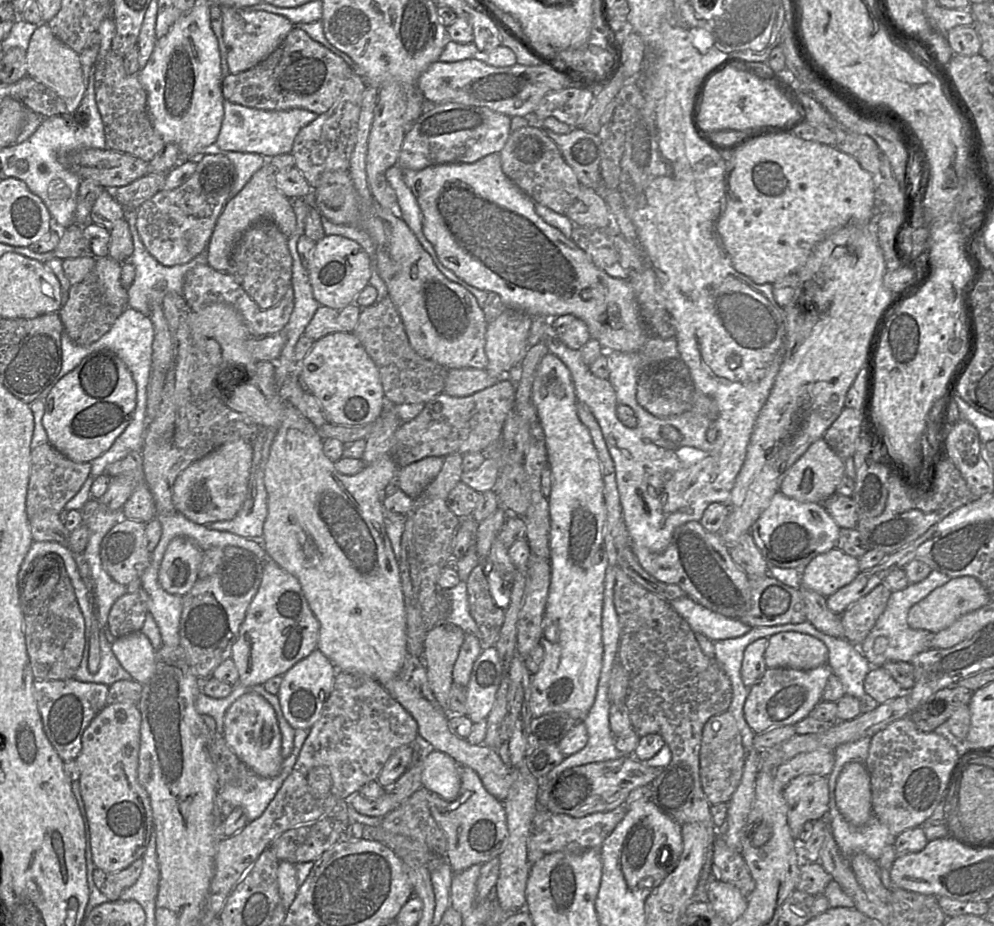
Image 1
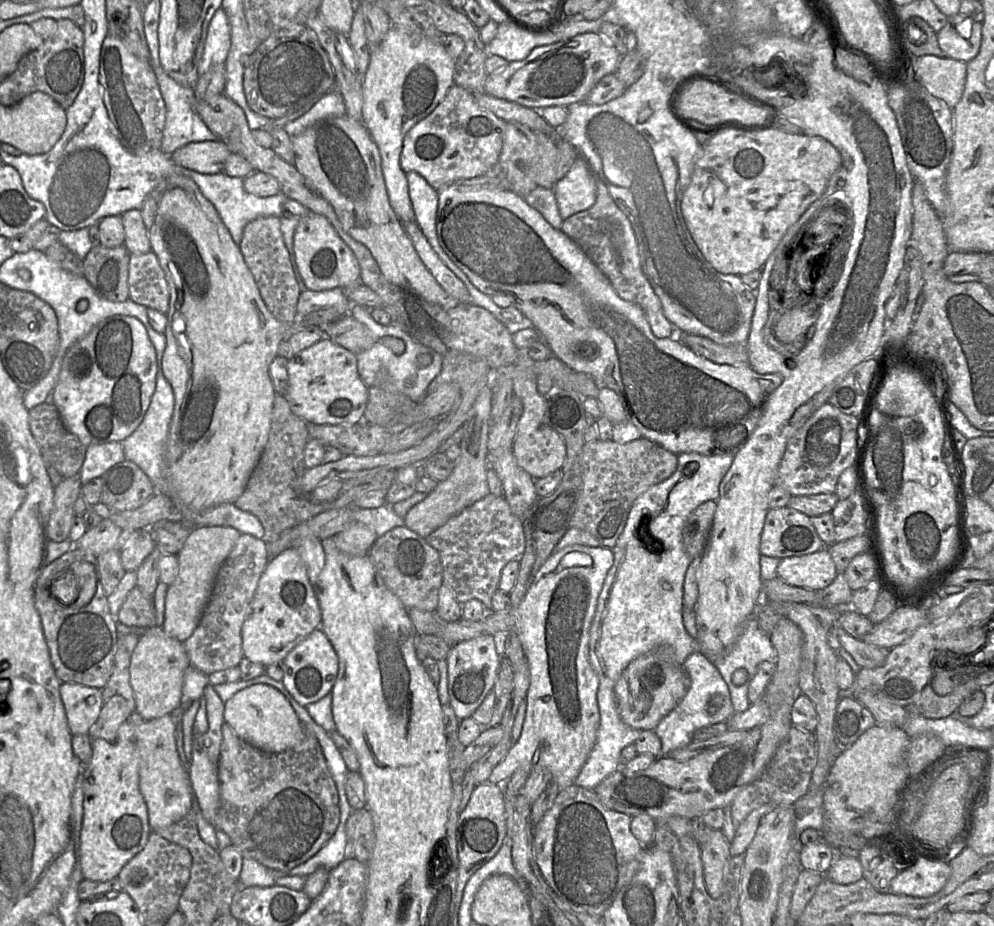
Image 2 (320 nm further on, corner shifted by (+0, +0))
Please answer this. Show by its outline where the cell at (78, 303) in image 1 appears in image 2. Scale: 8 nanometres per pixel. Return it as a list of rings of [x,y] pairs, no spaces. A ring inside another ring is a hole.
[[[101,244],[93,246],[83,259],[83,277],[103,298],[120,302],[129,299],[128,267],[130,252],[124,245],[106,248]]]

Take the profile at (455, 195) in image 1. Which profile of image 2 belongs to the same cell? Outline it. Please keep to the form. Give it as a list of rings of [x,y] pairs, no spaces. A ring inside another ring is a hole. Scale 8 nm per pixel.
[[[478,177],[452,182],[437,191],[439,197],[436,217],[437,239],[452,262],[466,274],[472,284],[482,293],[490,297],[496,294],[512,296],[515,300],[515,307],[521,311],[526,319],[531,321],[533,328],[540,333],[542,340],[556,358],[574,371],[585,373],[596,379],[598,388],[609,388],[619,396],[627,420],[638,428],[643,438],[676,455],[696,452],[703,455],[727,454],[734,456],[745,444],[757,426],[766,399],[766,394],[760,385],[761,374],[755,372],[749,365],[729,365],[713,362],[690,350],[675,336],[667,338],[655,336],[642,309],[638,305],[621,298],[608,278],[582,248],[561,230],[552,227],[539,211],[531,207],[518,194],[509,190],[483,187],[478,184]]]

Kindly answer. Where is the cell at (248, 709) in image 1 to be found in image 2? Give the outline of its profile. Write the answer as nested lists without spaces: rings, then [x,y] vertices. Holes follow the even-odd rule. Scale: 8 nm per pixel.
[[[254,684],[237,691],[224,703],[223,719],[237,736],[266,752],[282,752],[300,738],[301,721],[293,707],[279,690],[267,684]]]

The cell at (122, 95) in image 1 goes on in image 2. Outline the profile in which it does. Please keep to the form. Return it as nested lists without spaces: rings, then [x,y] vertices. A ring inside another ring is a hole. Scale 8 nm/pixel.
[[[110,34],[100,53],[99,83],[110,121],[122,147],[132,155],[159,150],[166,120],[166,107],[150,62],[142,61]]]

